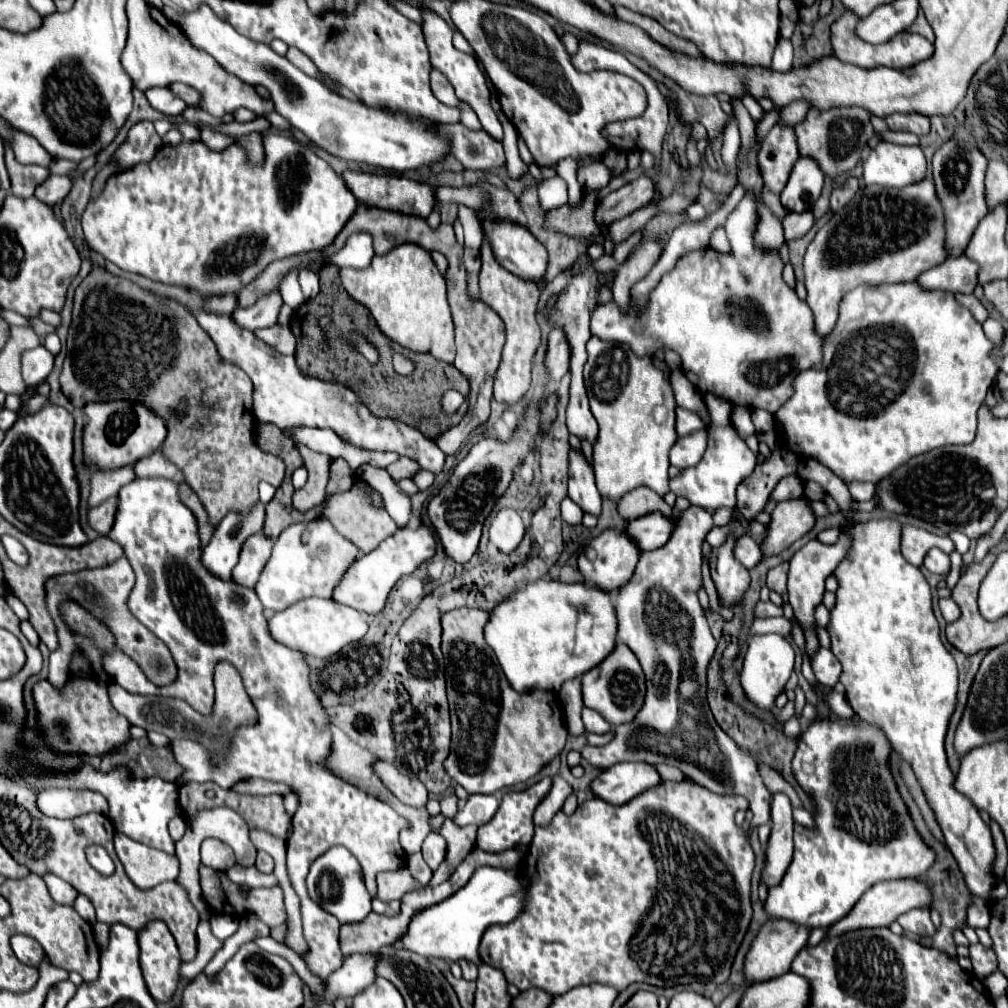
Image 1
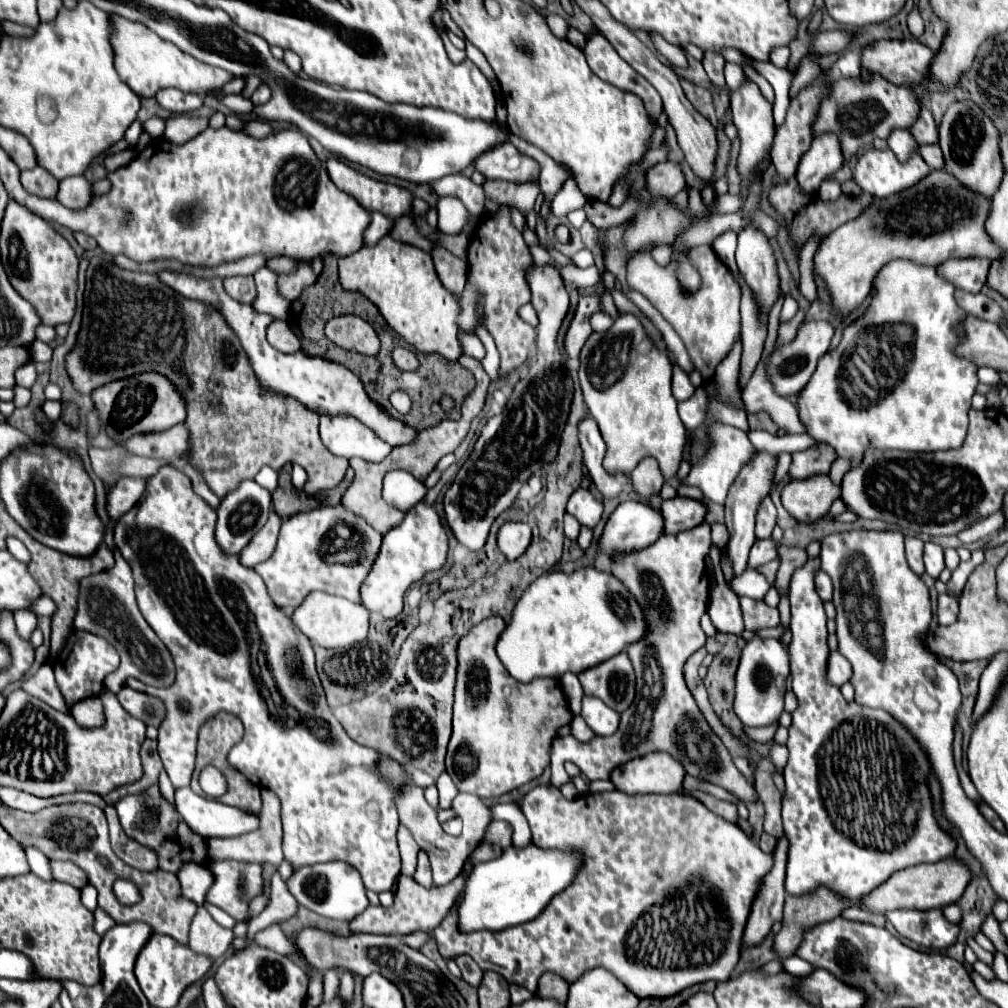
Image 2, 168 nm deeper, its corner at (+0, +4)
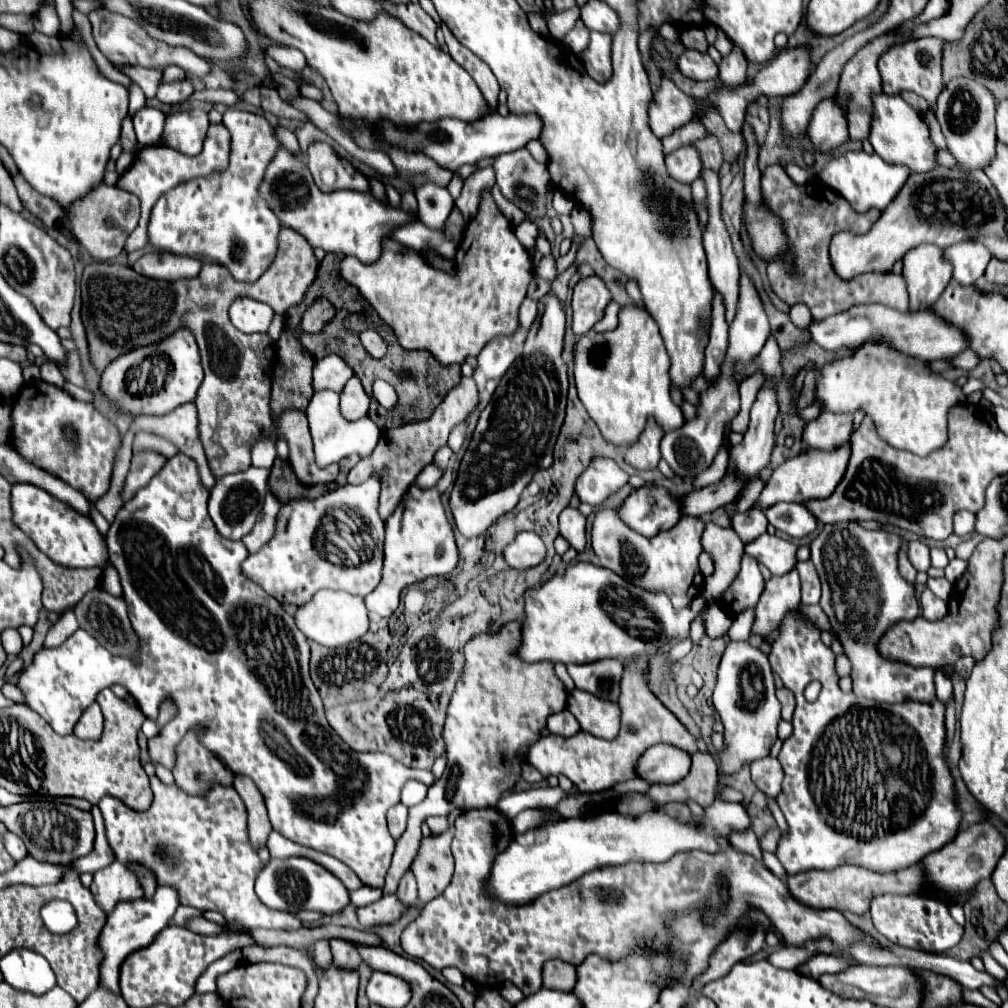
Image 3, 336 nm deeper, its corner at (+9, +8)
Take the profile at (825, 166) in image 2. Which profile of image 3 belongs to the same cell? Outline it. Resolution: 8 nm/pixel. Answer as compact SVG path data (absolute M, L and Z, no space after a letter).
M834 98L822 100L814 110L814 116L808 126L808 138L812 146L822 154L830 154L840 144L848 142L846 120L840 104Z

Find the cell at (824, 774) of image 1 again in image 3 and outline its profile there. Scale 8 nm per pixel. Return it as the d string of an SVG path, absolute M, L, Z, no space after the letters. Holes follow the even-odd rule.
M800 608L788 610L786 616L780 622L780 634L772 644L772 652L770 652L770 666L772 672L778 674L784 682L784 686L788 690L794 692L796 696L796 710L794 710L794 718L792 718L792 726L794 732L790 738L784 740L784 746L778 754L778 760L784 768L784 782L782 782L782 790L778 794L778 804L780 810L788 822L788 832L784 832L780 836L778 848L776 848L776 856L780 860L780 864L784 866L786 874L800 874L800 872L808 872L808 870L834 870L842 864L852 864L852 866L860 866L860 868L868 868L872 872L880 872L880 874L888 874L888 872L898 872L902 868L908 868L916 862L920 862L926 854L940 850L946 842L950 842L960 826L960 812L954 804L954 782L946 764L946 754L944 754L944 704L940 700L934 700L930 704L920 704L920 702L904 702L904 704L884 704L884 702L876 702L876 700L866 700L866 698L858 698L854 694L844 694L838 688L838 676L834 670L834 652L824 646L820 632L816 628L816 624L808 618L802 616ZM818 680L822 684L820 696L816 702L808 702L804 698L804 688L812 682Z

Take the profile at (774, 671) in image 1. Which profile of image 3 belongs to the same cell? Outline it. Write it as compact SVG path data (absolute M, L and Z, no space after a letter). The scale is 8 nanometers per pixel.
M730 642L718 670L718 684L714 688L714 706L724 724L726 748L720 752L722 770L734 774L742 764L750 764L758 758L768 756L770 746L774 744L776 726L780 722L780 702L776 698L774 674L768 662L768 656L750 646L748 642Z

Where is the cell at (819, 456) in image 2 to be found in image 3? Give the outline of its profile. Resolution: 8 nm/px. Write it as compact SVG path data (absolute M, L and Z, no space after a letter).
M822 412L816 420L808 422L802 432L804 450L832 452L850 442L852 416L850 414L830 414Z

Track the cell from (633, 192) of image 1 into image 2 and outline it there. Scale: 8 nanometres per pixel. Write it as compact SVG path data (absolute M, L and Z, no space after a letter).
M663 162L647 170L647 190L651 190L653 194L673 198L685 186L687 186L685 174L681 166L675 162Z

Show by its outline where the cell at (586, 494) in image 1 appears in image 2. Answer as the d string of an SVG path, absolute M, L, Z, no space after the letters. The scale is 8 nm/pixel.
M579 488L571 498L569 498L569 504L567 504L567 512L579 520L581 526L587 526L587 528L595 528L597 522L601 520L601 514L603 514L603 504L597 502L589 490L583 490Z

